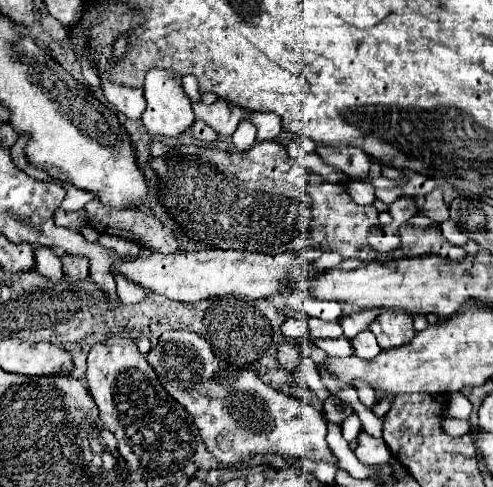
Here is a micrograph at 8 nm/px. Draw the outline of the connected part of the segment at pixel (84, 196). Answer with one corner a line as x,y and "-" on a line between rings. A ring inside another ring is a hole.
64,180
60,184
66,190
66,196
64,196
62,206
60,206
62,210
82,210
94,198
92,192
88,192
88,190
76,190
76,186
72,186
72,184
64,182

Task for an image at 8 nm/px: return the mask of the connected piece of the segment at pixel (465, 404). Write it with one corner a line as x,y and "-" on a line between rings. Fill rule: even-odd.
452,394
452,396
448,396
448,408
446,408
446,416
450,416
450,418
464,418
464,420
468,420
470,418
470,412
472,412
472,404
470,404
470,400
466,398
466,396
462,396
462,394

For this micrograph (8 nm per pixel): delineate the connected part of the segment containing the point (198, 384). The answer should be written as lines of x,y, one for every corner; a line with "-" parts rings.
186,330
164,332
146,360
156,370
168,394
192,414
208,452
218,458
218,462
232,464
244,456
266,452
284,458
298,456
336,462
324,440
326,420
320,410
294,396
280,394
248,370
226,368
212,354
210,344
198,334

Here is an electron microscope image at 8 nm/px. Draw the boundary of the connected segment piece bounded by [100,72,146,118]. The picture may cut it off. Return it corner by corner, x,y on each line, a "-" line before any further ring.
106,72
100,74
100,86
102,86
102,92
108,98
108,102
114,104
118,112
122,112
128,118
140,118
142,116
142,112
146,108
142,88
130,88
130,86
110,82

